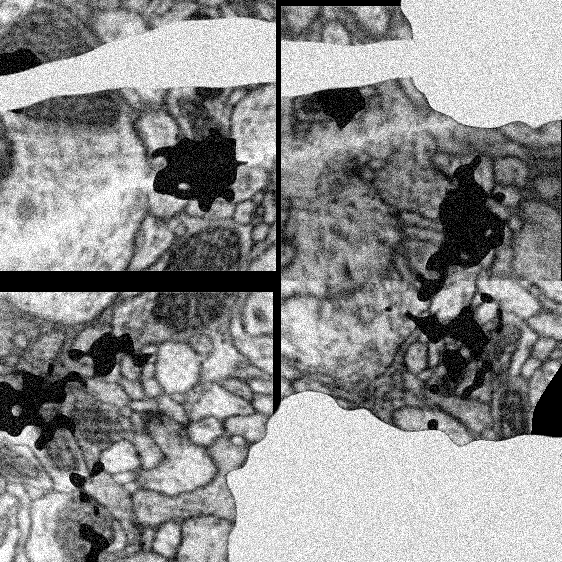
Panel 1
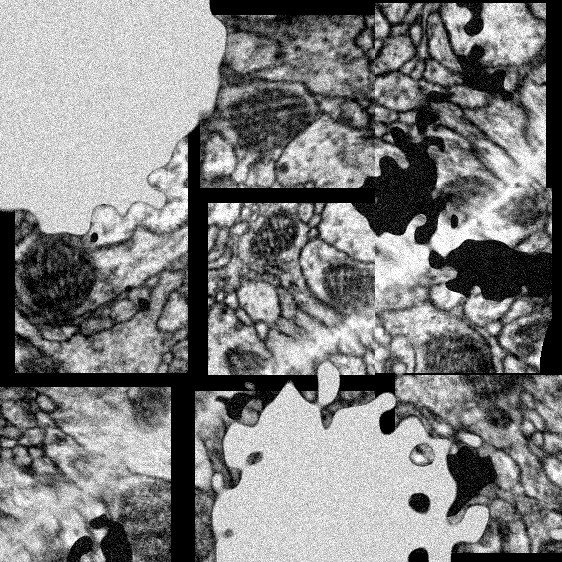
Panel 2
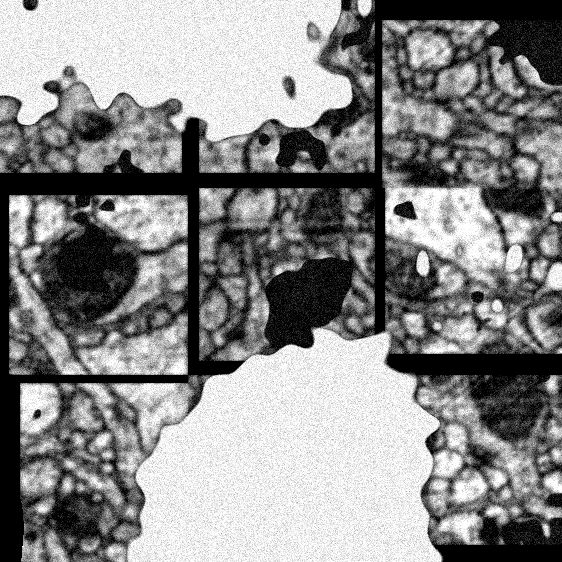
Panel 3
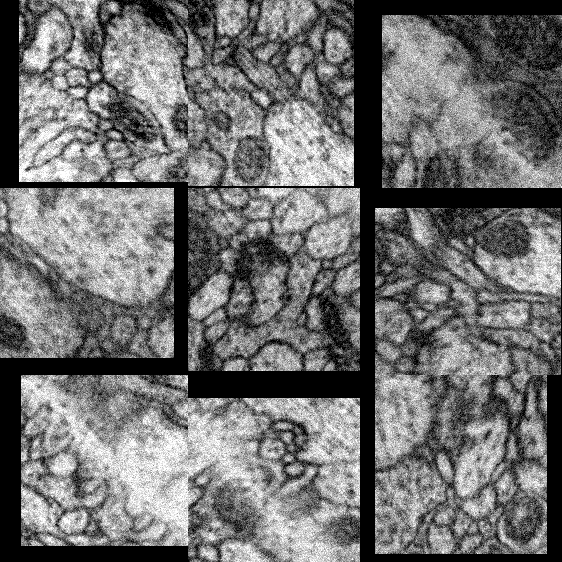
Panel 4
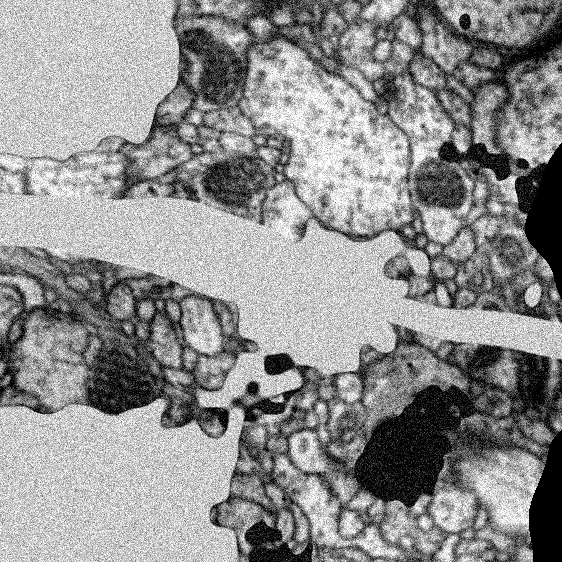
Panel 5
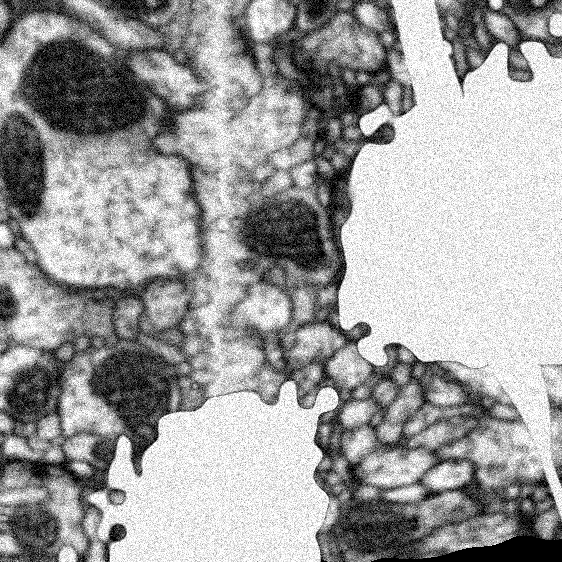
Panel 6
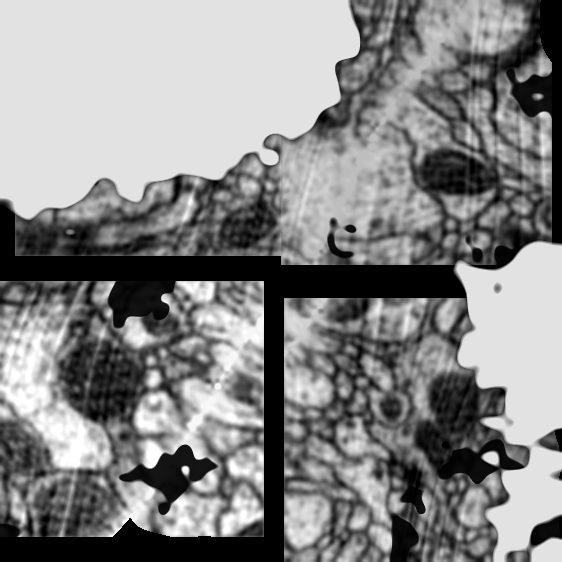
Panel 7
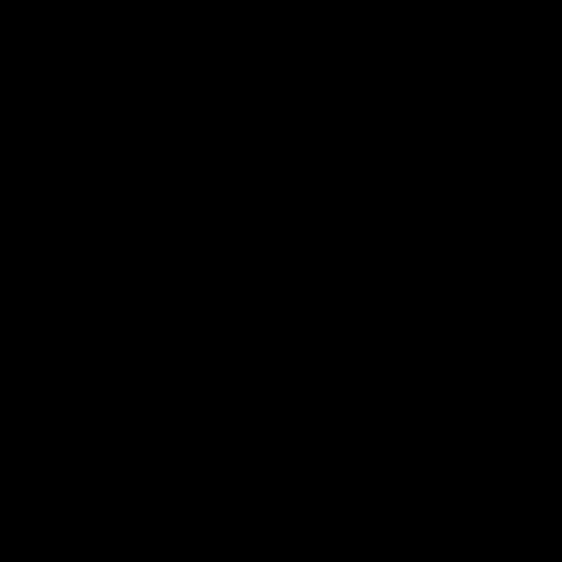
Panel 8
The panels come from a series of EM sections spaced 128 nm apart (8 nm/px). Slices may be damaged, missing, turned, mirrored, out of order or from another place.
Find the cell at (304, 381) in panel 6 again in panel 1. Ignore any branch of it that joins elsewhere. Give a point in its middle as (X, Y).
(201, 433)

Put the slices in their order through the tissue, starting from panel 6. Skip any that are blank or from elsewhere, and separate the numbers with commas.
6, 1, 4, 5, 7, 2, 3

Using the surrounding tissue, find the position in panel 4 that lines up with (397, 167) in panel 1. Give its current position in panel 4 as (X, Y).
(437, 348)

